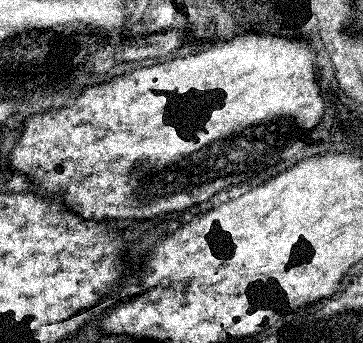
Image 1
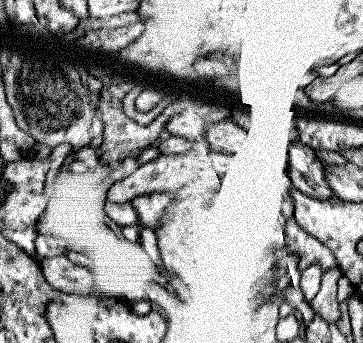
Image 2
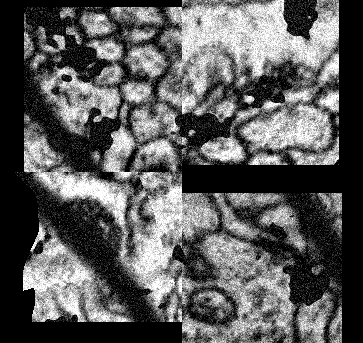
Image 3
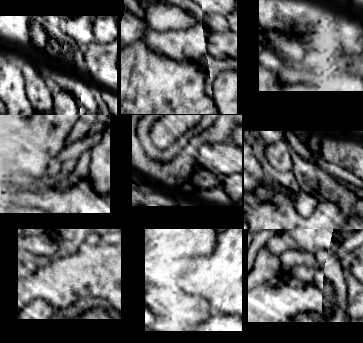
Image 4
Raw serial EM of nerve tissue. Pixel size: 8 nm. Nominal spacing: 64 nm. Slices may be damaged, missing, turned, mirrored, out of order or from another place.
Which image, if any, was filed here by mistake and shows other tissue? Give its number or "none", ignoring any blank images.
1

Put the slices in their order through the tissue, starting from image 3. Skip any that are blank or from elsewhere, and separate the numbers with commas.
3, 4, 2

